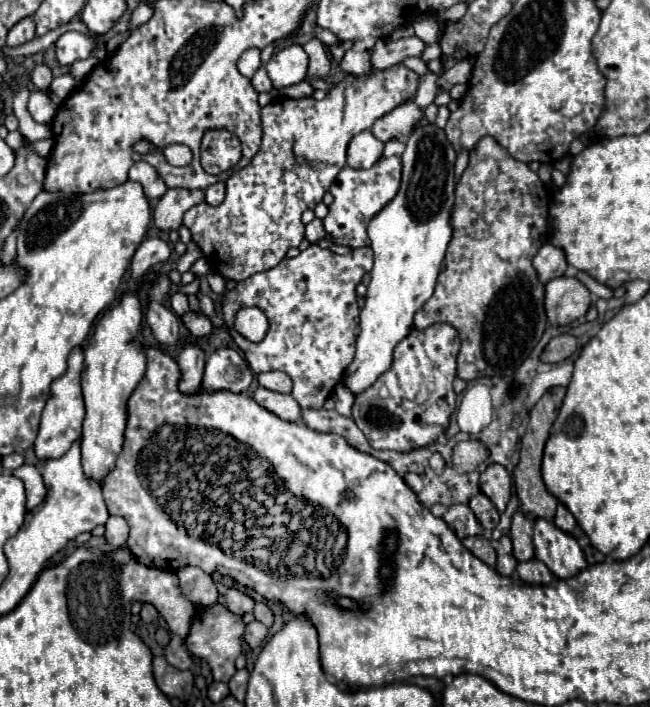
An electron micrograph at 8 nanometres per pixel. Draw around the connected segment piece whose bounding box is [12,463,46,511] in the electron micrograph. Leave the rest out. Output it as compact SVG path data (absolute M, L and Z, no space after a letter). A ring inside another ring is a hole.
M24 463L22 467L14 469L12 475L20 477L24 481L24 485L26 485L26 509L32 511L34 507L38 507L46 497L44 479L42 479L42 473L38 471L38 467Z

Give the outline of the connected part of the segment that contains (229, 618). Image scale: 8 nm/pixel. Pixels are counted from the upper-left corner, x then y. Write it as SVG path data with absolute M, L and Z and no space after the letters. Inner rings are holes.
M220 603L210 607L210 609L200 609L192 621L190 635L186 637L186 647L192 655L200 659L208 659L212 667L214 681L224 681L228 683L232 675L236 673L234 661L242 653L242 633L244 633L244 623L240 615L232 615L228 609L224 609Z

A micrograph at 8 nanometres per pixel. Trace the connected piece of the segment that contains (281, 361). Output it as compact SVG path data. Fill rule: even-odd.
M312 243L298 257L286 257L270 271L256 273L240 281L224 295L222 319L234 343L246 355L254 373L284 371L294 381L292 395L300 407L322 409L344 369L352 363L358 333L356 285L372 269L372 249L354 249L348 255L336 255ZM242 307L258 307L268 317L268 333L260 343L252 343L234 329L236 313Z

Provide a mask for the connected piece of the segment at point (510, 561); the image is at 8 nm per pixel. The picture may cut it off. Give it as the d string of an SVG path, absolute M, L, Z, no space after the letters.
M508 553L508 555L498 555L496 571L498 571L500 575L512 575L512 573L516 571L516 565L518 565L518 561L514 559L512 553Z

